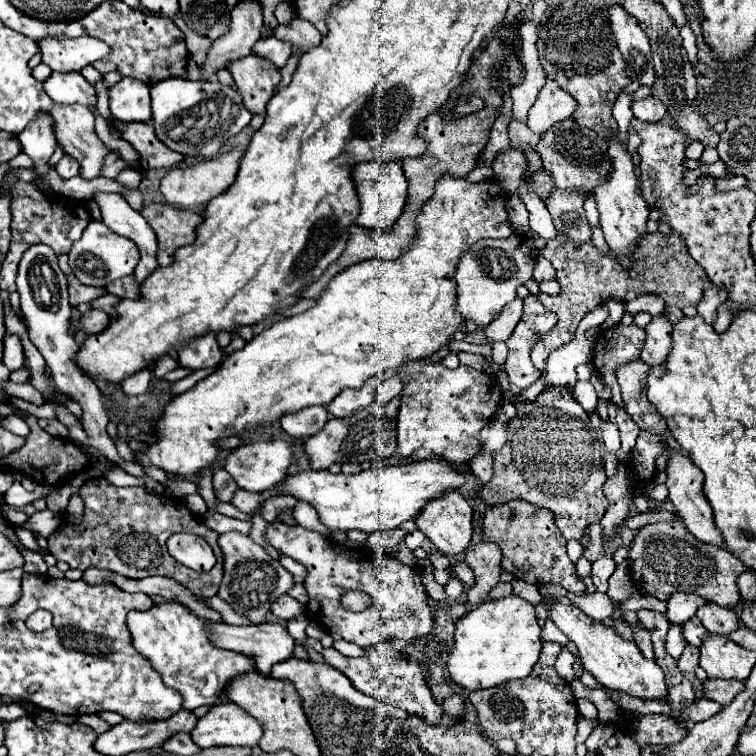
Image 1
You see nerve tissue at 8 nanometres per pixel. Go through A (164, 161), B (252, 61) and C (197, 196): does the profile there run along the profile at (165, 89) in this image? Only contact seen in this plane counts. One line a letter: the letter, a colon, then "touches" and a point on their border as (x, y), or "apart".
A: touches (165, 143)
B: touches (242, 101)
C: touches (206, 158)

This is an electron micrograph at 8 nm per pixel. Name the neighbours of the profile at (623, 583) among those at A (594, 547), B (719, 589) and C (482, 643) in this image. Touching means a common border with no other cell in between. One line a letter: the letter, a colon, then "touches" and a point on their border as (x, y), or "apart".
A: apart
B: touches (630, 575)
C: apart

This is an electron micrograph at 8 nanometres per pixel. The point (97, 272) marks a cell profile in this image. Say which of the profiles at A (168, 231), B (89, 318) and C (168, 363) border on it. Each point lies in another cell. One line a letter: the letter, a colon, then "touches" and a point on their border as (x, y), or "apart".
A: apart
B: apart
C: apart

